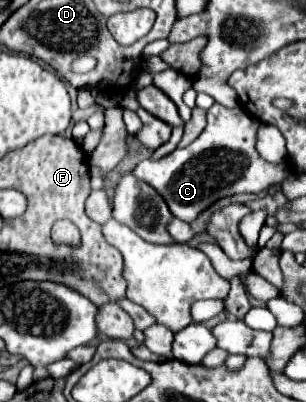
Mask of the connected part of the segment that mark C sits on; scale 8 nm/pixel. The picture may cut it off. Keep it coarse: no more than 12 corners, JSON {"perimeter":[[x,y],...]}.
{"perimeter":[[214,103],[202,135],[134,175],[172,215],[260,193],[288,165],[256,151],[260,121]]}

